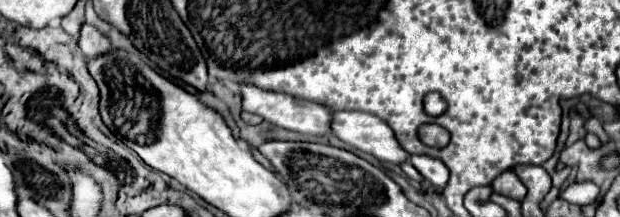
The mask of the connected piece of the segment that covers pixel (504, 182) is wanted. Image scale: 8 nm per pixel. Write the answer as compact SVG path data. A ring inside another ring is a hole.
M505 171L501 173L495 181L493 181L493 189L497 189L497 193L503 193L507 197L513 197L513 199L523 199L527 189L525 185L519 181L519 177L513 173L513 171Z

